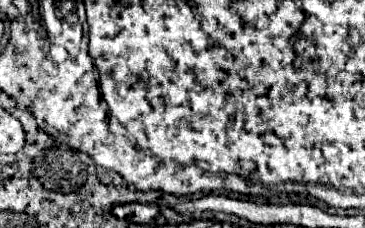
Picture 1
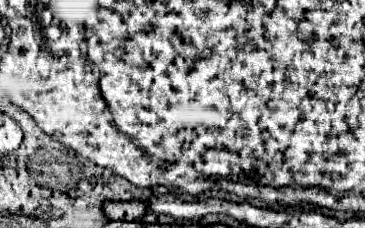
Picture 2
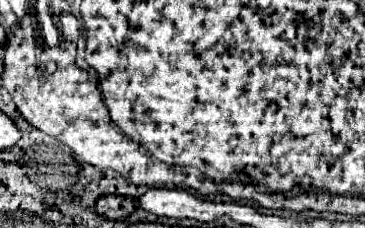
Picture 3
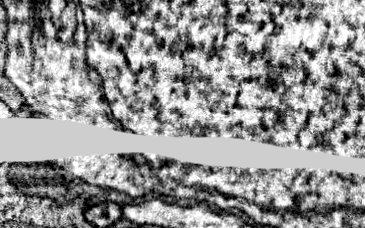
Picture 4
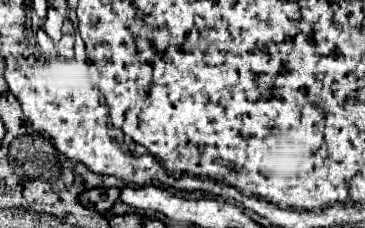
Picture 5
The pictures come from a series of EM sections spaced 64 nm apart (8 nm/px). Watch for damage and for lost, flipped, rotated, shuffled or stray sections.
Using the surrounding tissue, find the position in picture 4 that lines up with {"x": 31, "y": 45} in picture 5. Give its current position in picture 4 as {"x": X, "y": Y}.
{"x": 33, "y": 27}

